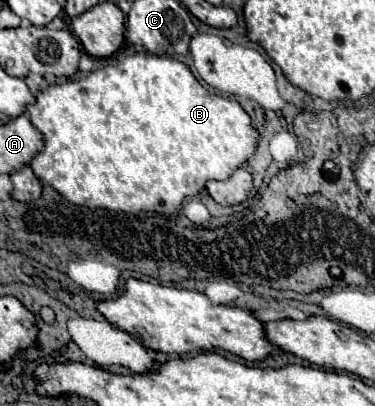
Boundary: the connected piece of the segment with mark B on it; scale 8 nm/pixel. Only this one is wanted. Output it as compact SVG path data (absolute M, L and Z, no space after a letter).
M132 55L118 65L108 65L108 67L92 71L86 79L68 81L64 85L52 85L38 95L34 105L26 107L26 113L32 125L44 135L44 149L38 155L34 155L30 161L34 175L40 181L48 183L54 191L58 191L62 197L66 197L74 205L92 207L92 209L102 207L102 209L124 211L124 213L136 213L136 211L156 211L164 215L176 213L182 201L186 197L198 195L208 181L226 181L234 173L234 169L242 167L254 155L256 139L258 139L256 129L252 129L250 125L248 113L240 107L238 101L210 93L196 81L196 77L190 73L190 69L182 61L172 59L172 57L158 57L158 55Z

